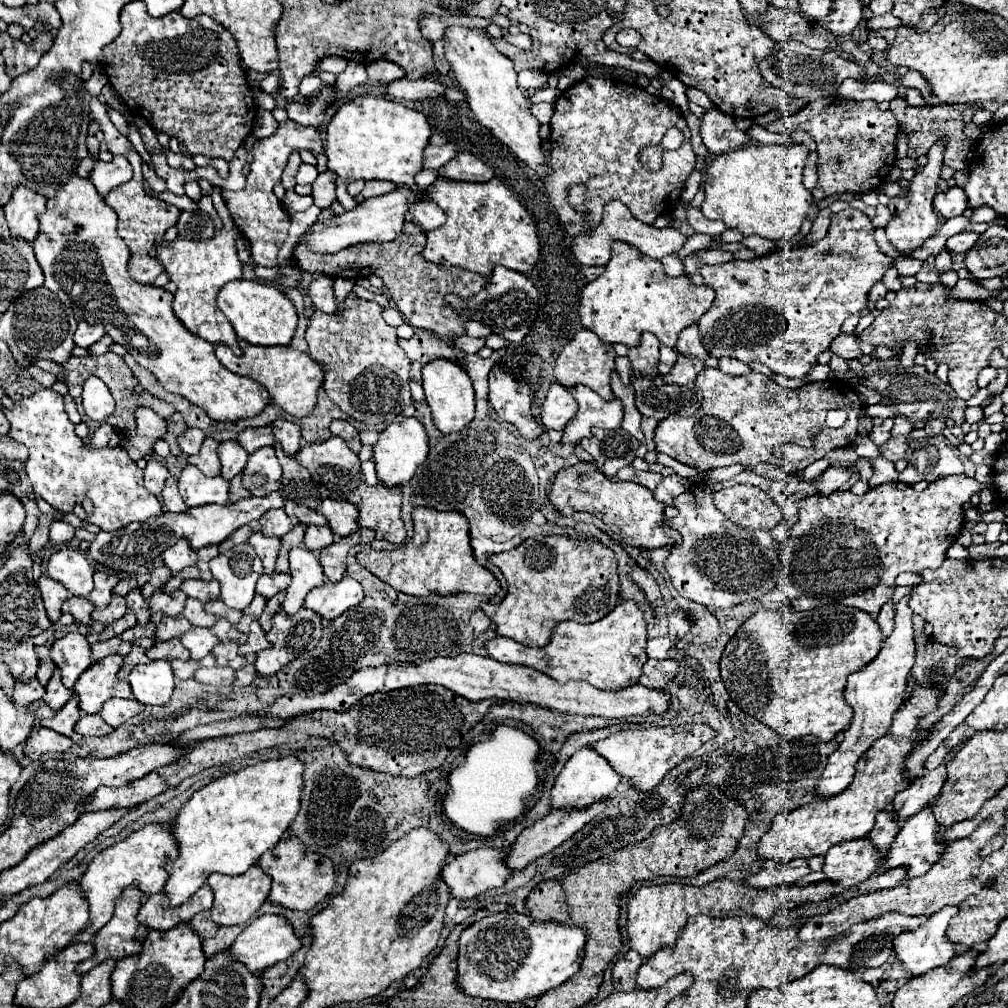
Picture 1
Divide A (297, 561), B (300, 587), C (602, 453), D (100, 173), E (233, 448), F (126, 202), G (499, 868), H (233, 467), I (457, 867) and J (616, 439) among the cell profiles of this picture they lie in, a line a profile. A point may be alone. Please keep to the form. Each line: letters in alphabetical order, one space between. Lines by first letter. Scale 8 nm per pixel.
A B
C J
D
E H
F
G I

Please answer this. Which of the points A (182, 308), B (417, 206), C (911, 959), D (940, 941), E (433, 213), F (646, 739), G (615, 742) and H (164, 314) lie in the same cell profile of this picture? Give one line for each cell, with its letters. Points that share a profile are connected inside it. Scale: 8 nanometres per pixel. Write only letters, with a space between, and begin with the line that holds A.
A
B E
C D
F G
H

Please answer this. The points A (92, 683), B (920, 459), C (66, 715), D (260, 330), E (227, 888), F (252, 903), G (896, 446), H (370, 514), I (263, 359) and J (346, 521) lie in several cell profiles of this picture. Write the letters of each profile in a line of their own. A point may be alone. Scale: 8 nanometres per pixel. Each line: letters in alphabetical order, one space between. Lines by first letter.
A
B
C
D
E F
G
H
I
J

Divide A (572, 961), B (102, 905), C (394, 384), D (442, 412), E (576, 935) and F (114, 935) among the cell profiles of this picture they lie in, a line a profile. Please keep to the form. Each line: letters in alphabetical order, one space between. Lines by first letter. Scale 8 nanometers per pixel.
A E
B
C
D
F

